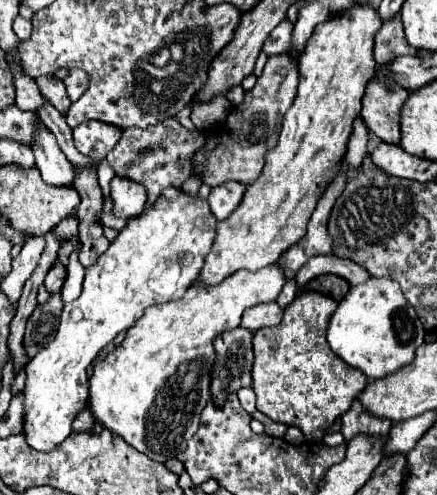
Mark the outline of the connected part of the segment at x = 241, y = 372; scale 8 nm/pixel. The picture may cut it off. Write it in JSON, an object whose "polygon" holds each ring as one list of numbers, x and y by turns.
{"polygon":[[236,328,220,334,214,340,216,362,212,366,210,392,216,406,228,398,228,394,252,386,252,332]]}

